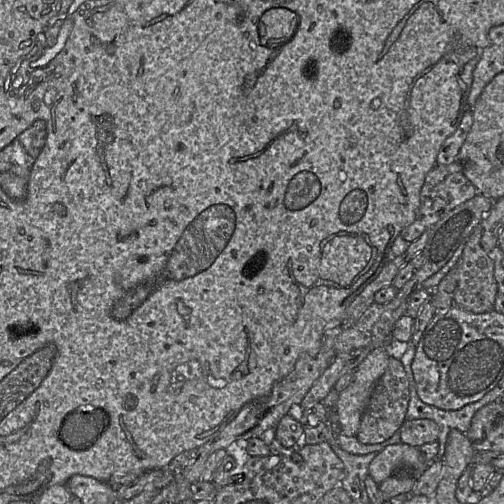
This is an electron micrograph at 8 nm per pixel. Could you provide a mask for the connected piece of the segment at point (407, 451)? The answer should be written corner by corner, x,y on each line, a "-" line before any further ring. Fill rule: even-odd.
404,443
389,445
380,451
369,464
369,475
377,484
390,477
399,469
408,469
421,475
428,467
419,448

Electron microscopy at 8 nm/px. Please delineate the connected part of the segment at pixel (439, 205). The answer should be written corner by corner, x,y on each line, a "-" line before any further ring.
455,161
449,165
435,165
425,177
420,191
420,205
416,219
399,233
405,241
411,243
423,232
435,225
444,215
477,195
474,185
463,172
463,165

